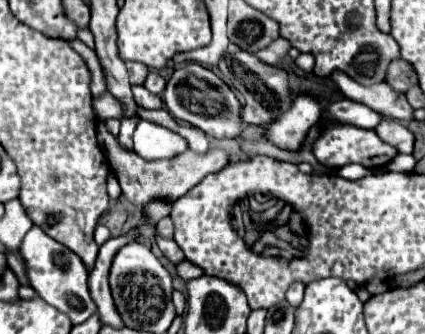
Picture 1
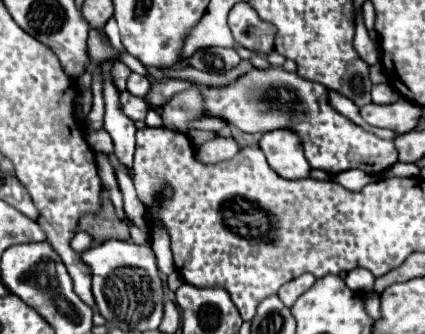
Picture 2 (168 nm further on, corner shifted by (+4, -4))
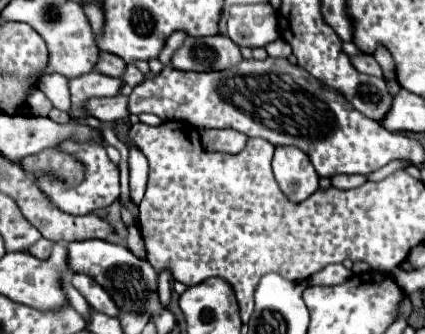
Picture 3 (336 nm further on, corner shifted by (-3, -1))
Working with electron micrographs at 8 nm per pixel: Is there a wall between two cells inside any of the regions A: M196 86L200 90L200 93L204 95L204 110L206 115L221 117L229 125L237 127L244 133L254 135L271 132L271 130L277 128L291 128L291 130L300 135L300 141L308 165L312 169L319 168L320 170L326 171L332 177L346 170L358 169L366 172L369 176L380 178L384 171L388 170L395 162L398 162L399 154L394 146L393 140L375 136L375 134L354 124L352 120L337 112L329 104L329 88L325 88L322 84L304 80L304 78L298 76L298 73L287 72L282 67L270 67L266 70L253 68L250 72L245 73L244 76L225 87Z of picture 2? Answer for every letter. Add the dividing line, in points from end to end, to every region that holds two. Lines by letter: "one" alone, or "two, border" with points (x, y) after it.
A: one

